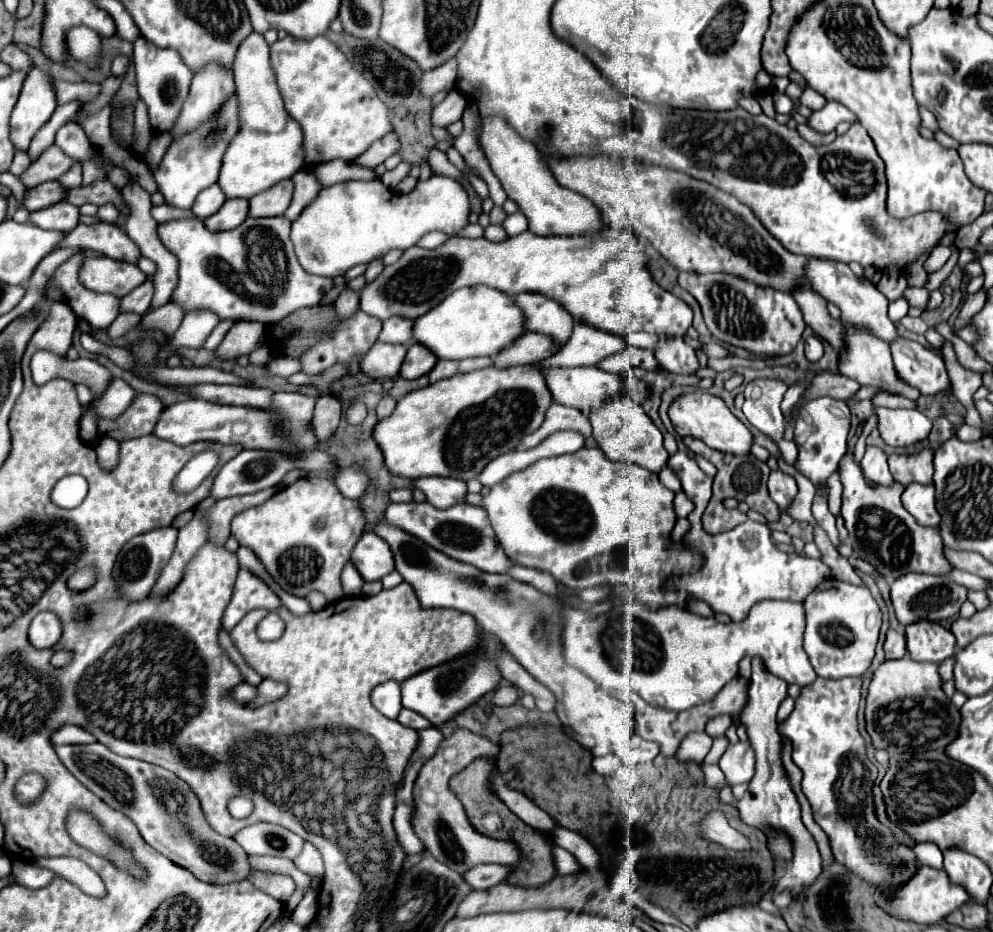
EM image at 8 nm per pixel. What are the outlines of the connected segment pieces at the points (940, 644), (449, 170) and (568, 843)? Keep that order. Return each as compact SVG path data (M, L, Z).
M921 620L905 628L907 652L917 662L943 662L955 654L955 636L939 622Z
M431 148L428 155L428 163L432 172L442 174L456 180L467 181L463 172L454 167L448 160L446 154L438 148Z
M557 828L551 834L551 838L553 838L553 842L557 846L565 848L567 852L571 852L583 868L597 868L599 866L599 854L595 852L595 848L581 834Z

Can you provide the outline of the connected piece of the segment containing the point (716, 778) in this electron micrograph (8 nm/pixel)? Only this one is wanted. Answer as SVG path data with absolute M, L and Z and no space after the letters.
M703 763L702 769L705 774L705 784L707 786L717 790L721 790L721 788L727 786L725 775L718 765Z

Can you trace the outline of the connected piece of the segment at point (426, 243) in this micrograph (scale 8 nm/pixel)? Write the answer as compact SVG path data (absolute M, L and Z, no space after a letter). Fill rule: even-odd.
M431 232L431 234L425 234L425 236L419 240L419 244L417 244L417 246L433 250L433 248L443 246L447 240L449 240L449 236L447 236L447 234L443 234L443 232Z

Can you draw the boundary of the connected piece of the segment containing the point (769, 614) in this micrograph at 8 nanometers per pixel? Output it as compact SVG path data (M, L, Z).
M767 600L753 606L745 622L721 624L715 618L703 618L689 610L677 606L667 606L663 610L647 610L637 602L625 602L623 606L613 606L609 612L599 614L597 620L587 620L583 628L573 630L573 608L563 606L563 632L561 640L565 642L567 662L575 668L581 668L605 690L635 690L645 702L665 708L665 710L689 710L703 702L709 702L717 692L737 676L737 664L743 656L759 656L765 660L765 666L771 672L789 684L809 686L815 682L817 674L809 664L809 658L803 650L803 630L805 630L805 612L801 602L791 600Z

